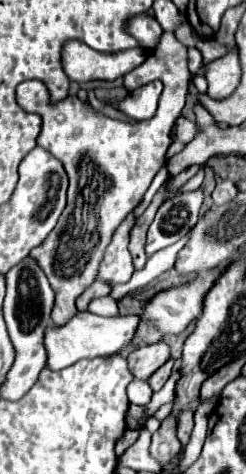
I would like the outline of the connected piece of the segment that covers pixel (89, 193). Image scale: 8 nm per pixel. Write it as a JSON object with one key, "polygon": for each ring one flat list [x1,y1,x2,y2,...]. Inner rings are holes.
{"polygon":[[174,35,172,75,164,77,172,79,164,81,164,91,160,95,156,115,134,125,114,121,94,111,92,107,86,107,74,95,58,103,50,103,47,87,38,80,24,81,16,88,16,99,20,107,24,110,35,108,35,113,42,117,38,145,62,161,70,179,68,205,58,225,54,227,54,233,50,233,50,237,30,253,30,257,48,277,52,291,56,293,50,313,56,325,62,325,62,321,68,321,68,317,78,313,74,301,96,279,98,265,114,231,142,201,154,175,164,167,166,151,172,143,172,127,186,103,190,79,190,71,186,65,186,47,178,43]]}

